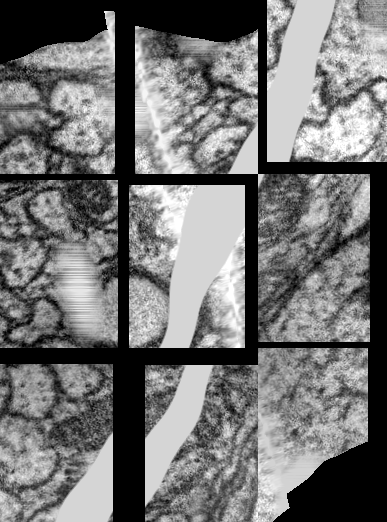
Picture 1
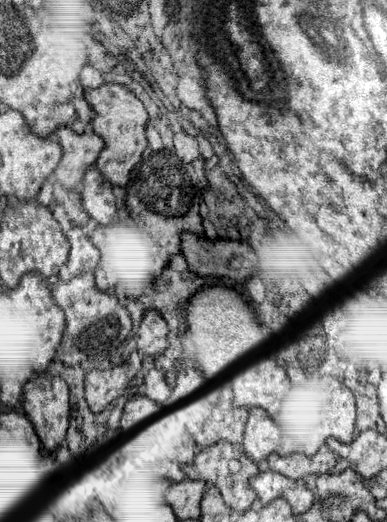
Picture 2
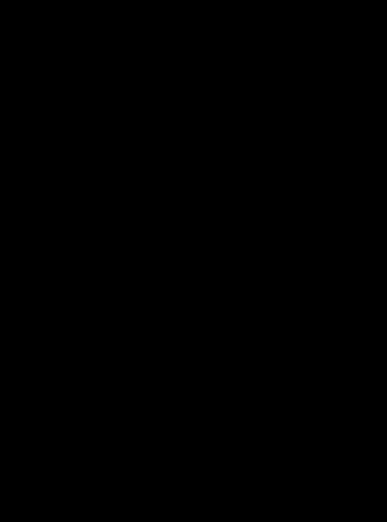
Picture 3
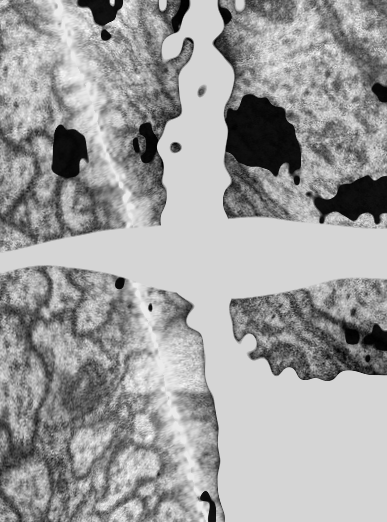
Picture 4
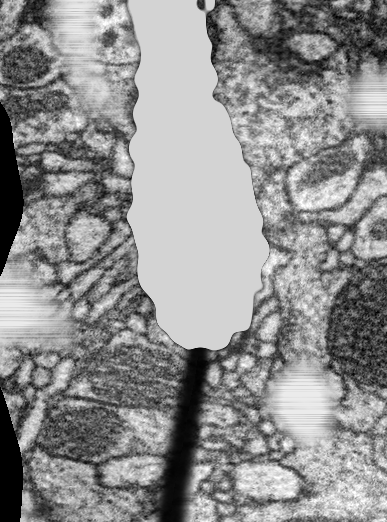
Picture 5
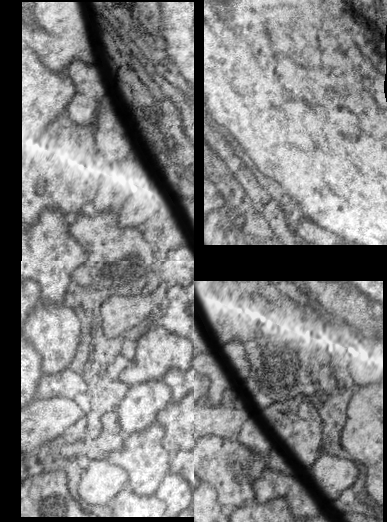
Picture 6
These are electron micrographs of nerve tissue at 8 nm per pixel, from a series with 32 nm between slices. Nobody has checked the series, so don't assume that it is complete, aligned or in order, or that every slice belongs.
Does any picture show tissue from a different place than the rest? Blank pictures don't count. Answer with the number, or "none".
5

